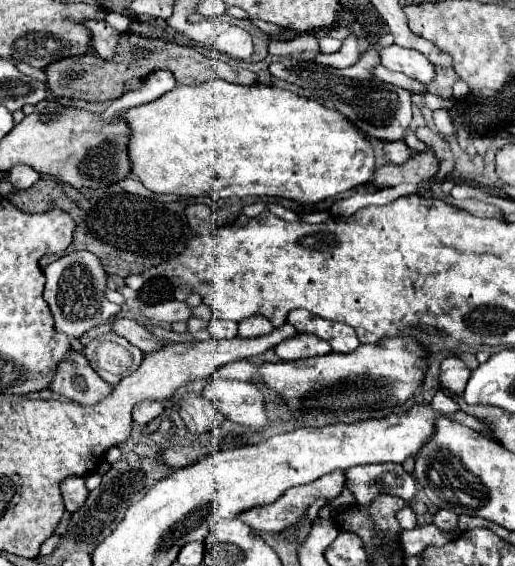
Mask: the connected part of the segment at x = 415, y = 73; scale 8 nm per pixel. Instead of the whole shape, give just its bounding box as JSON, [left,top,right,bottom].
[381,44,435,86]

